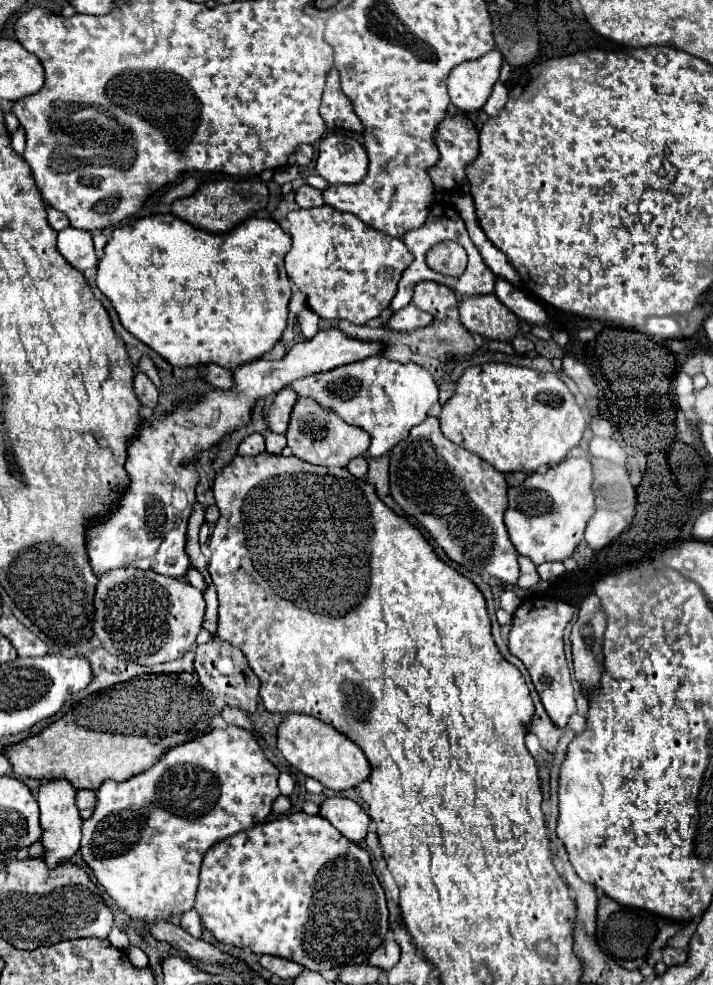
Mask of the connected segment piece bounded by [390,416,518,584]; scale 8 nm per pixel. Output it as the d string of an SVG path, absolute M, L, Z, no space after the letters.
M428 416L424 424L412 428L408 438L390 452L390 494L408 516L414 516L430 532L434 542L452 562L460 564L470 572L482 572L484 568L486 574L500 578L506 584L516 584L518 554L510 544L504 526L504 512L508 508L508 484L504 480L504 474L494 470L476 454L470 454L468 450L446 440L440 432L438 418Z

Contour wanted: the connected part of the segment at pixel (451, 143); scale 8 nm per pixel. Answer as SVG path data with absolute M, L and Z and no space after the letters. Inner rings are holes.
M448 114L444 118L444 122L440 124L438 132L436 132L436 146L440 150L440 160L438 160L436 166L430 168L434 188L442 190L442 192L454 192L454 190L462 188L462 184L466 180L466 166L472 164L476 160L478 152L480 152L478 132L476 132L474 124L466 116Z

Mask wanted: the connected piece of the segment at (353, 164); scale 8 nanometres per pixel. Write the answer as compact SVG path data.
M330 134L318 144L316 170L328 184L356 184L368 172L368 154L352 136Z

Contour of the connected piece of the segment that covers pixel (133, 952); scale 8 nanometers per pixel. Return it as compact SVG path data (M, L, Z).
M130 946L130 948L126 950L126 954L128 954L132 966L136 966L136 968L148 968L148 956L146 956L140 948Z

